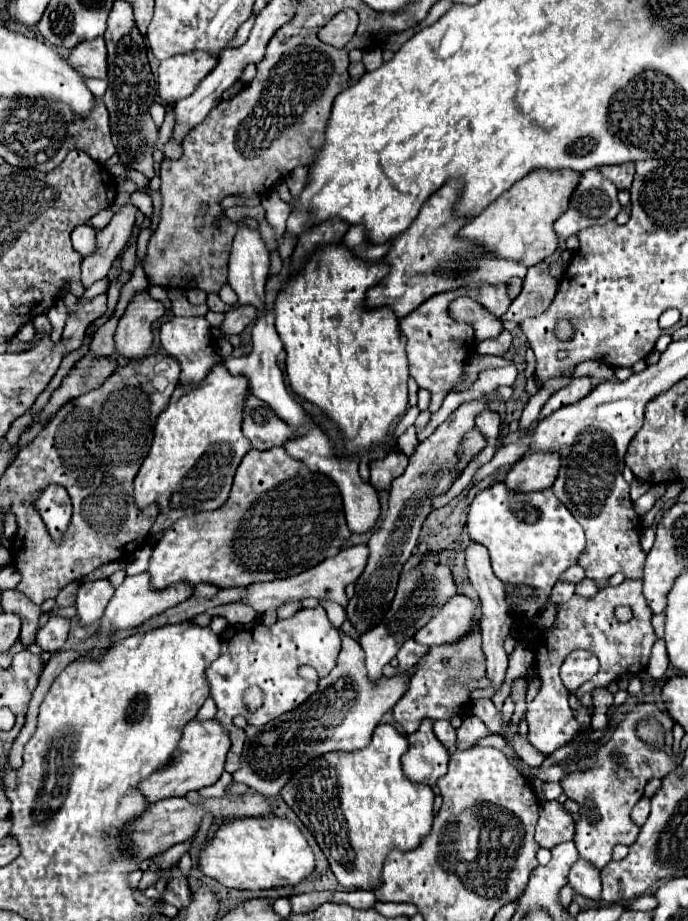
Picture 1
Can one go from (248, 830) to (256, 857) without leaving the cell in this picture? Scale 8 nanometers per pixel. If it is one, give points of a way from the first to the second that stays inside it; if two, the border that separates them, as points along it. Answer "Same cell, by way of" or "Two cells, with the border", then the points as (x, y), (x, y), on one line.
Same cell, by way of (259, 842)

